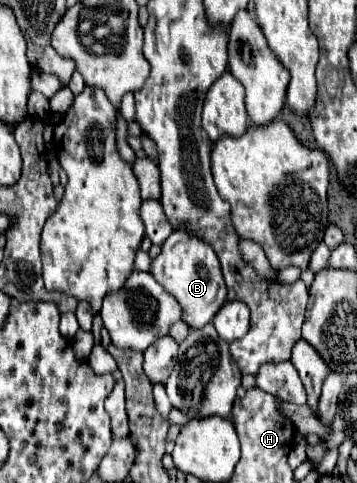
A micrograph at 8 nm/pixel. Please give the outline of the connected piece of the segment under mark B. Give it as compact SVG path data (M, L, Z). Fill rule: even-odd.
M176 229L164 241L160 255L150 265L150 273L182 305L182 309L186 311L184 321L192 329L204 327L206 323L210 323L212 317L216 315L216 311L226 301L226 285L224 285L218 255L214 253L214 249L206 241L198 239L196 235L190 235L188 231Z

